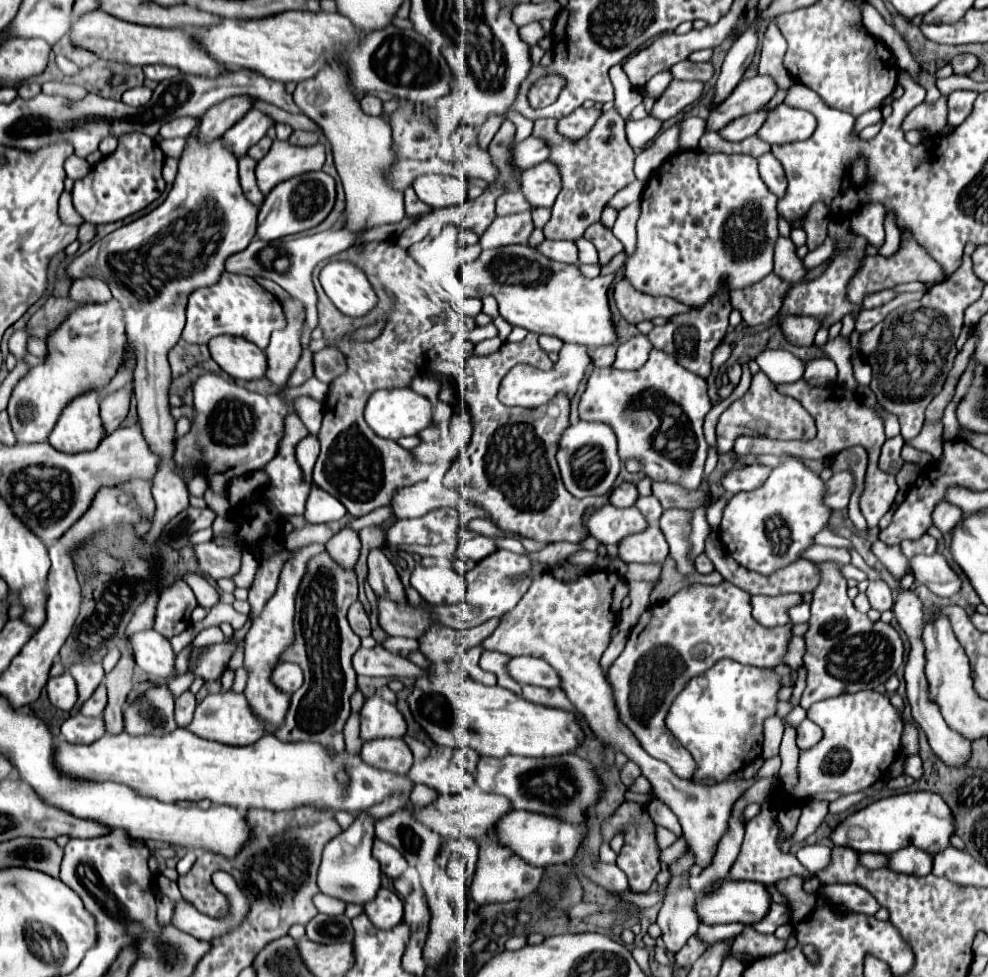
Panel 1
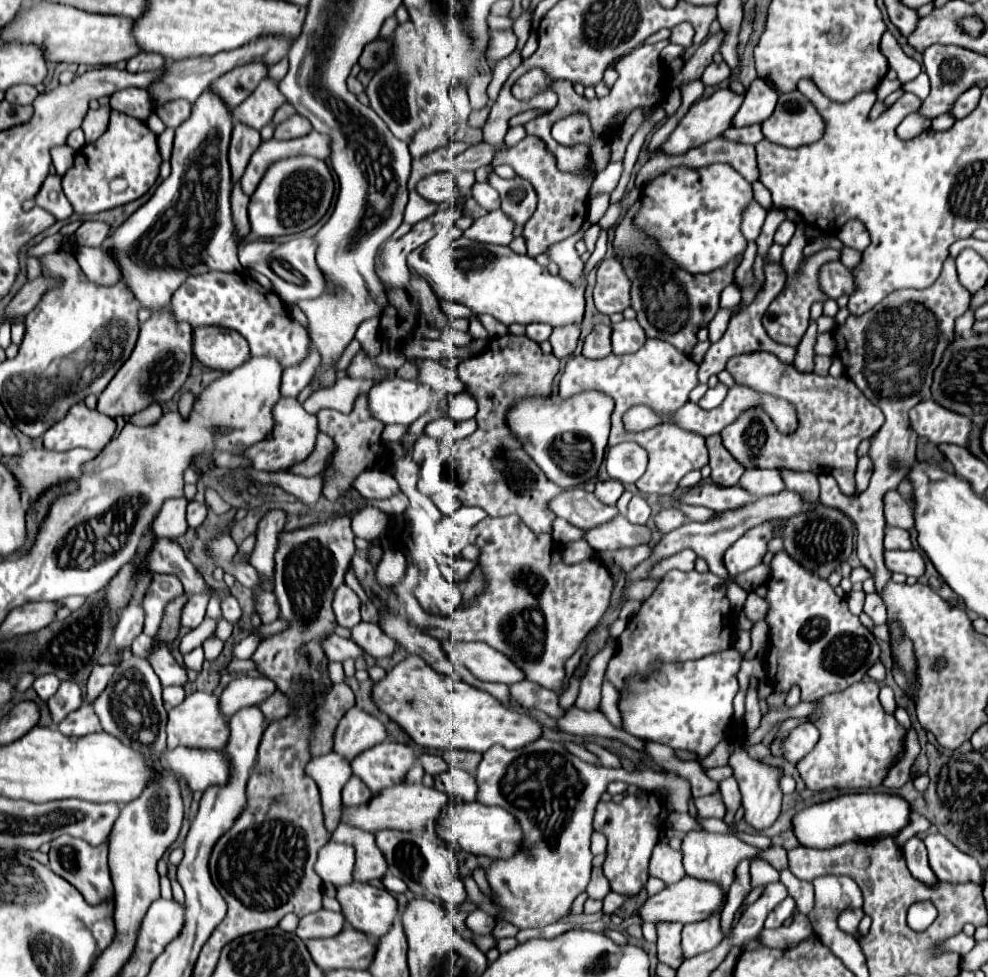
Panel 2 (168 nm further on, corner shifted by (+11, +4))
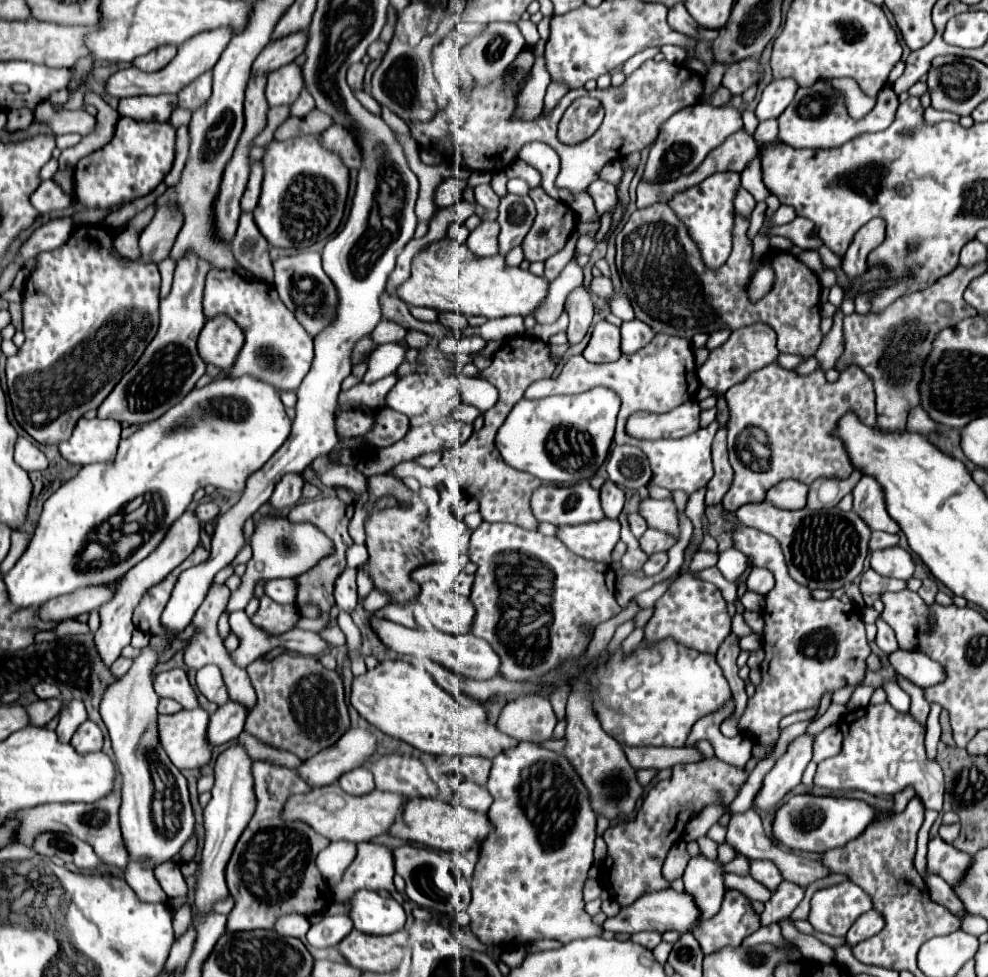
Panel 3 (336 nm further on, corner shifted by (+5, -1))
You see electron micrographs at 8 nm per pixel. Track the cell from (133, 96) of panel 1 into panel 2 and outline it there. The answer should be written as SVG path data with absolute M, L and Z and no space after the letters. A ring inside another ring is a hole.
M126 88L126 90L114 92L110 96L110 106L112 106L112 110L124 112L138 120L146 120L150 116L148 92L142 88Z

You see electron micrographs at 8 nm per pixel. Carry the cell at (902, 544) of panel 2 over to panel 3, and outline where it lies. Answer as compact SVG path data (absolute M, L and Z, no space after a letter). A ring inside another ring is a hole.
M872 531L872 539L870 539L870 549L886 549L886 547L894 547L898 545L898 535L890 535L890 533L880 533L880 531Z

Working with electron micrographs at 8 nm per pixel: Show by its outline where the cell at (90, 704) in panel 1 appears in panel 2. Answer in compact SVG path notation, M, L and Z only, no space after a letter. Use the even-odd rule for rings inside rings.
M106 664L106 666L94 666L94 670L92 670L90 678L88 678L86 696L84 696L84 700L88 704L92 704L102 694L102 690L108 686L108 680L110 680L112 672L114 672L114 666L110 666L110 664Z

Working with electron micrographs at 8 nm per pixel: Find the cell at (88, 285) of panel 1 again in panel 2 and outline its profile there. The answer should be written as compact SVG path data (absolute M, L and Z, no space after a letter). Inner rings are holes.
M78 248L74 256L80 270L90 282L98 286L114 286L120 280L120 274L116 274L116 266L112 266L112 262L104 258L104 250Z

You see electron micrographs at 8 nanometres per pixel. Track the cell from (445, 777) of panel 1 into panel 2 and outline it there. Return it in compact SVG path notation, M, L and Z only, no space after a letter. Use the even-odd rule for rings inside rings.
M448 768L446 772L434 776L434 788L456 794L464 802L472 802L476 796L476 780L472 774L460 770L460 768Z

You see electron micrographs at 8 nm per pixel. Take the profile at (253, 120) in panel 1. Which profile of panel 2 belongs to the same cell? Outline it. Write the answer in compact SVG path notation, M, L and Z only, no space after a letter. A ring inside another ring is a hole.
M264 78L260 86L244 100L240 106L232 110L232 120L240 122L244 126L250 126L254 130L260 130L262 126L272 122L274 112L286 102L286 98L280 94L278 84L272 78Z

